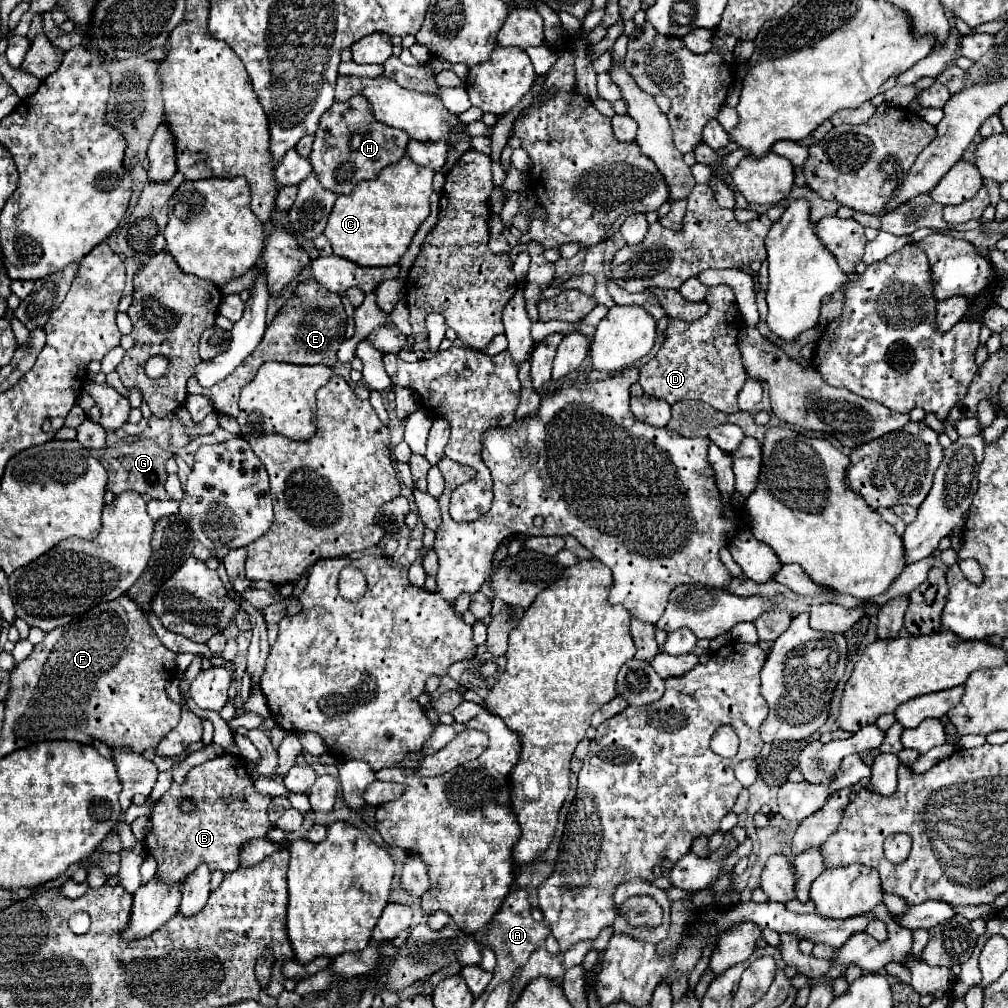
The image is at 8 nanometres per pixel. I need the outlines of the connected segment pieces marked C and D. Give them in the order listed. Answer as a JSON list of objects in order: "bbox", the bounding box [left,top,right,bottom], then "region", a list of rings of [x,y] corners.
[{"bbox":[324,155,432,267],"region":[[[404,155],[398,165],[386,167],[374,181],[360,181],[350,195],[338,197],[324,229],[332,251],[360,267],[388,267],[398,263],[414,233],[430,215],[432,175],[432,169],[418,167]]]},{"bbox":[638,285,748,413],"region":[[[728,285],[710,287],[704,303],[708,305],[708,313],[692,323],[666,317],[666,339],[656,357],[640,369],[638,383],[646,395],[664,399],[670,405],[686,399],[700,399],[722,413],[736,413],[736,395],[748,377],[738,349],[738,333],[744,321],[738,313],[734,289]]]}]

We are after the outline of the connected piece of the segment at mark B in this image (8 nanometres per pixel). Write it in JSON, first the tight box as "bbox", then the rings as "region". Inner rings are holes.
{"bbox":[144,755,272,885],"region":[[[220,755],[190,769],[186,781],[182,785],[172,783],[150,815],[152,829],[146,835],[144,845],[148,855],[158,863],[156,877],[166,885],[182,885],[202,863],[206,863],[210,871],[220,869],[230,873],[238,869],[244,843],[258,837],[266,839],[272,829],[266,813],[270,799],[270,795],[262,795],[254,789],[242,757]],[[184,801],[194,803],[190,813],[182,813],[180,805]]]}

